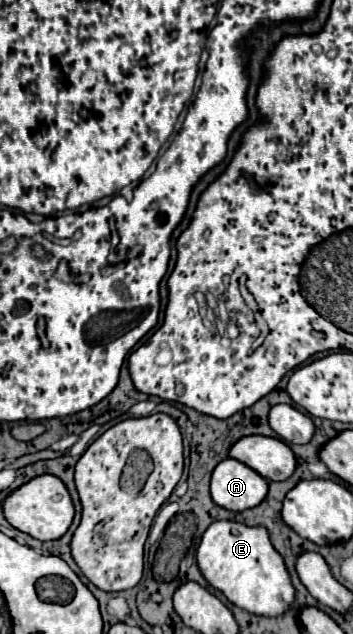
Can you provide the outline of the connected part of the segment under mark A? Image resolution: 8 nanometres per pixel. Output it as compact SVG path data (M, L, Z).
M223 460L211 478L213 502L231 512L255 508L265 500L269 482L239 460Z

